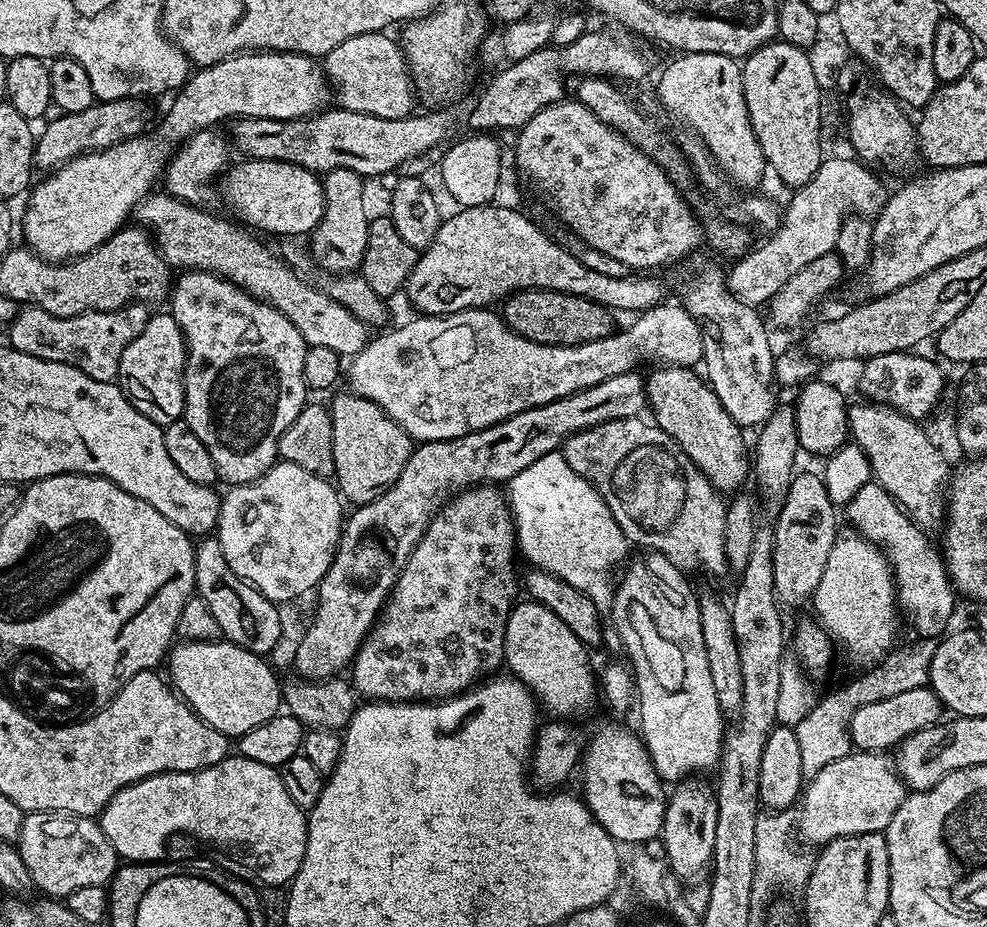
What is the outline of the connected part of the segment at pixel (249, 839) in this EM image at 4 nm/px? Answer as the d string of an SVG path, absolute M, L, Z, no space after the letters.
M229 754L222 762L197 772L163 772L134 782L110 798L98 817L98 823L110 846L114 846L117 857L124 862L163 861L169 840L181 834L188 838L197 836L204 844L248 848L256 863L255 879L264 886L291 885L300 872L302 858L306 858L308 817L305 809L300 808L294 798L290 798L277 769L262 766L262 762L254 762L239 754Z

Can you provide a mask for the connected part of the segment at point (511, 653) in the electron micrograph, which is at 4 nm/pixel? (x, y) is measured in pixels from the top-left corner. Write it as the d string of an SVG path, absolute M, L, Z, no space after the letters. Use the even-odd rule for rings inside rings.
M524 598L513 607L506 622L506 634L504 635L504 664L507 671L516 679L522 681L531 690L533 696L541 705L544 704L552 712L557 712L557 717L572 718L579 712L584 712L595 700L598 700L598 676L592 673L592 664L588 661L589 649L578 638L574 638L574 630L554 614L544 604L531 598Z

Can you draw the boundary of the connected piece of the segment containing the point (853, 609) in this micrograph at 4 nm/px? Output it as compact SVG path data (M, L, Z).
M855 530L841 531L837 535L834 546L830 550L830 558L826 558L826 570L822 570L822 582L818 582L816 592L811 599L811 605L816 606L816 612L819 623L822 625L825 632L832 637L837 645L844 647L844 652L856 664L864 664L862 666L872 666L884 659L897 643L896 640L896 616L898 620L898 599L896 596L896 577L892 575L892 565L888 562L888 557L884 555L884 549L879 544L874 543L873 540L868 540L861 532Z

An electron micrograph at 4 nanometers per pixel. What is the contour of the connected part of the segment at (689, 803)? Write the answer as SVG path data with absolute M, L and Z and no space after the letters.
M686 778L669 795L665 809L660 839L663 853L669 868L688 884L695 883L705 877L712 863L715 831L717 829L717 802L715 791L709 788L700 778Z

